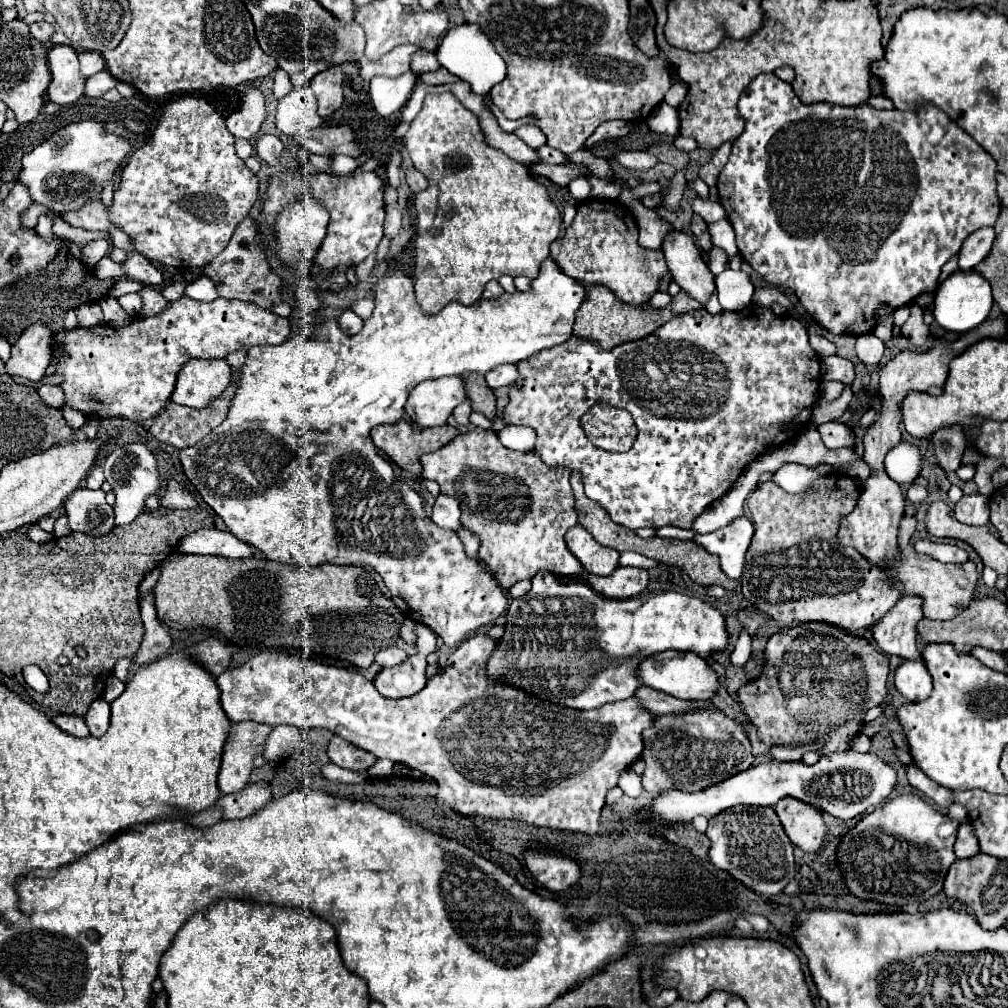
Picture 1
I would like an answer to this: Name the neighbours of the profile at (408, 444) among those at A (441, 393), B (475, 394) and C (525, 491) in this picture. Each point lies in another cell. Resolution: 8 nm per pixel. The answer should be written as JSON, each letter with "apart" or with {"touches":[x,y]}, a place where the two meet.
{"A":{"touches":[435,426]},"B":"apart","C":{"touches":[432,451]}}

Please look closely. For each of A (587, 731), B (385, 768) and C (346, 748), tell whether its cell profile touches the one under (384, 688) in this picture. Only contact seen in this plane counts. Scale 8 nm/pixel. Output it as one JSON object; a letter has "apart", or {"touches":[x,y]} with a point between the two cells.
{"A":{"touches":[399,698]},"B":"apart","C":"apart"}

